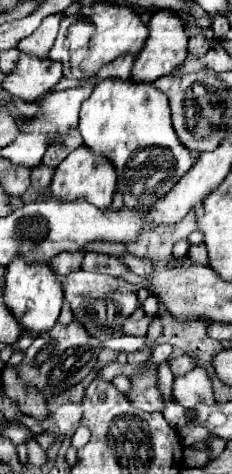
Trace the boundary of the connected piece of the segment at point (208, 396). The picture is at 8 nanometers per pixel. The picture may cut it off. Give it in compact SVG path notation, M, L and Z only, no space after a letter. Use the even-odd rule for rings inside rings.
M196 366L188 374L174 378L174 398L186 410L196 408L196 404L216 404L210 374L204 368Z

